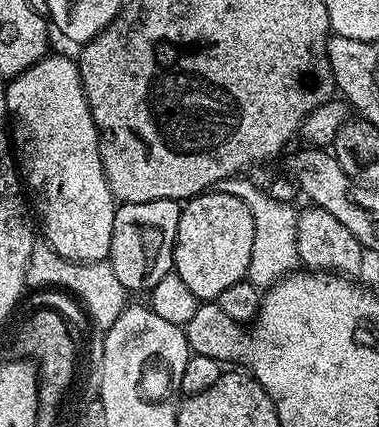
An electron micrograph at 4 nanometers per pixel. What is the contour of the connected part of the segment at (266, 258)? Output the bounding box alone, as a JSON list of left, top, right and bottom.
[221,177,300,289]

